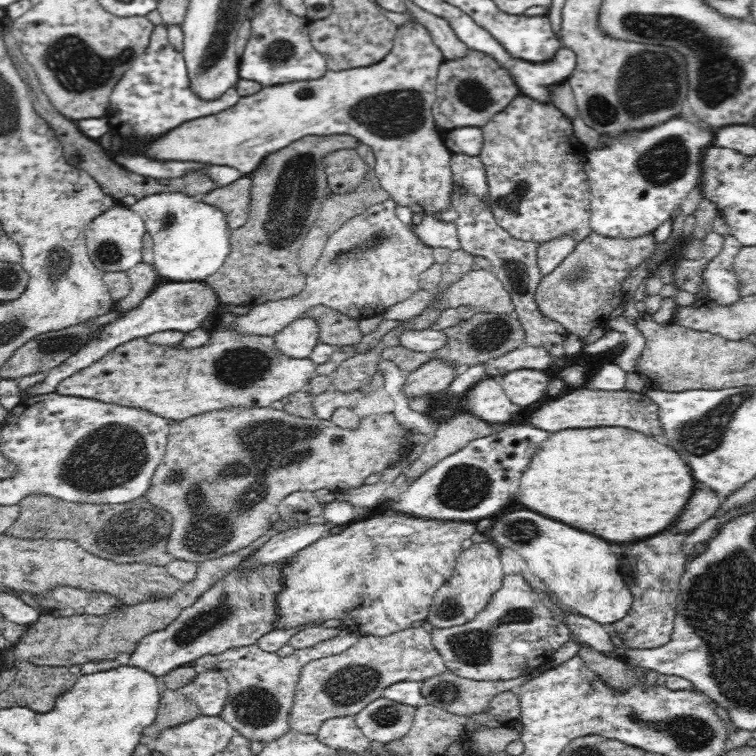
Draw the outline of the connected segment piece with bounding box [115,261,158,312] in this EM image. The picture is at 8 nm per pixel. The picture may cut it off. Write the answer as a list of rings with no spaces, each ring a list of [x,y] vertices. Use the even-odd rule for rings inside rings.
[[[140,261],[127,271],[132,291],[115,305],[115,311],[125,312],[136,308],[151,294],[158,284],[158,273],[153,265]]]

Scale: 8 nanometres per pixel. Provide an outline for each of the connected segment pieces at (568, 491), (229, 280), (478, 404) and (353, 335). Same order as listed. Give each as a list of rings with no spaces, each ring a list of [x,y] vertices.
[[[628,428],[560,430],[542,444],[532,456],[530,468],[521,476],[517,498],[526,508],[612,542],[640,540],[662,532],[676,522],[676,516],[680,516],[684,504],[688,504],[688,496],[692,496],[694,488],[692,472],[684,460],[676,456],[676,450],[656,442],[652,436],[628,432]]]
[[[334,134],[330,136],[304,136],[292,144],[270,154],[253,171],[248,178],[251,180],[251,202],[249,216],[241,228],[236,228],[229,238],[229,253],[222,266],[205,278],[206,284],[216,292],[220,304],[254,306],[269,301],[292,298],[302,294],[305,288],[305,273],[294,268],[292,258],[296,258],[298,246],[304,242],[305,234],[317,220],[322,203],[331,194],[329,181],[325,172],[323,158],[332,152],[342,149],[355,149],[360,142],[352,135]]]
[[[486,377],[465,393],[465,412],[492,424],[510,422],[520,414],[522,406],[514,404],[497,378]]]
[[[328,307],[324,316],[314,318],[318,324],[319,342],[333,345],[336,349],[341,346],[357,345],[363,333],[358,327],[359,319],[355,319]]]

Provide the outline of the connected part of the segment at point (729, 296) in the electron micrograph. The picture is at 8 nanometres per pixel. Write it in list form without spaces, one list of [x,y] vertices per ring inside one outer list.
[[[731,234],[724,237],[721,252],[705,266],[703,282],[708,287],[708,298],[715,304],[728,305],[741,300],[733,264],[742,247]]]

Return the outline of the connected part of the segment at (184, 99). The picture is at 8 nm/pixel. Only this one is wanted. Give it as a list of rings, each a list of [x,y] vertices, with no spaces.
[[[164,24],[156,25],[151,32],[148,46],[142,54],[130,62],[130,70],[120,78],[110,98],[110,112],[118,116],[120,122],[110,122],[112,128],[124,138],[136,138],[148,142],[156,136],[168,134],[182,123],[222,112],[236,104],[241,96],[234,86],[228,88],[220,97],[204,100],[191,88],[188,69],[183,53],[178,52],[168,38],[168,29]]]

